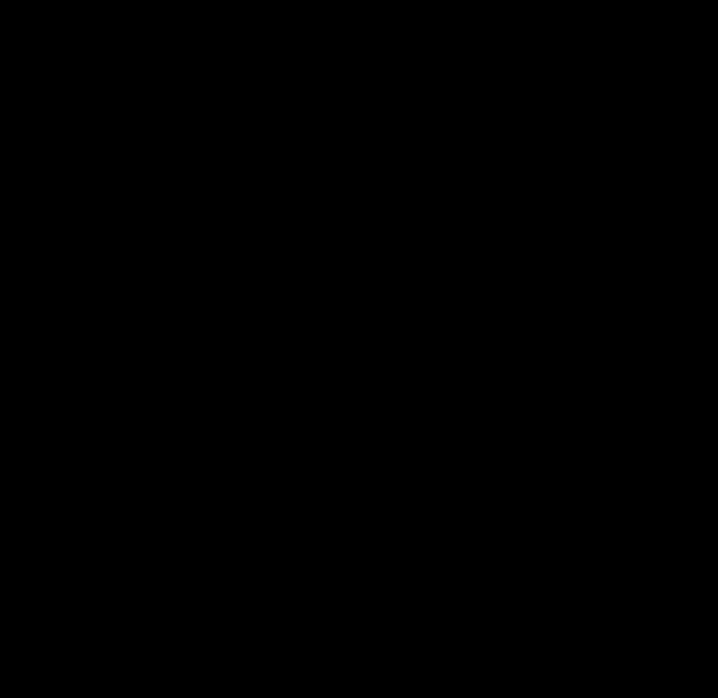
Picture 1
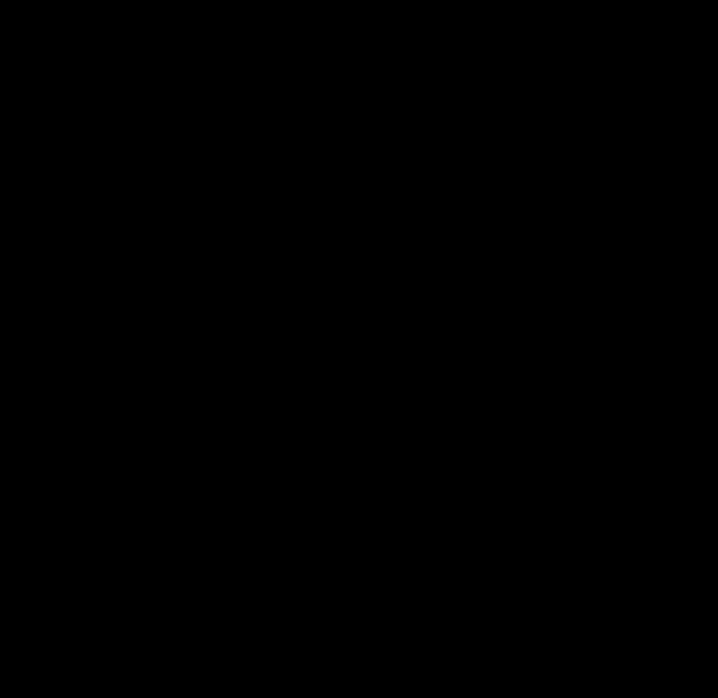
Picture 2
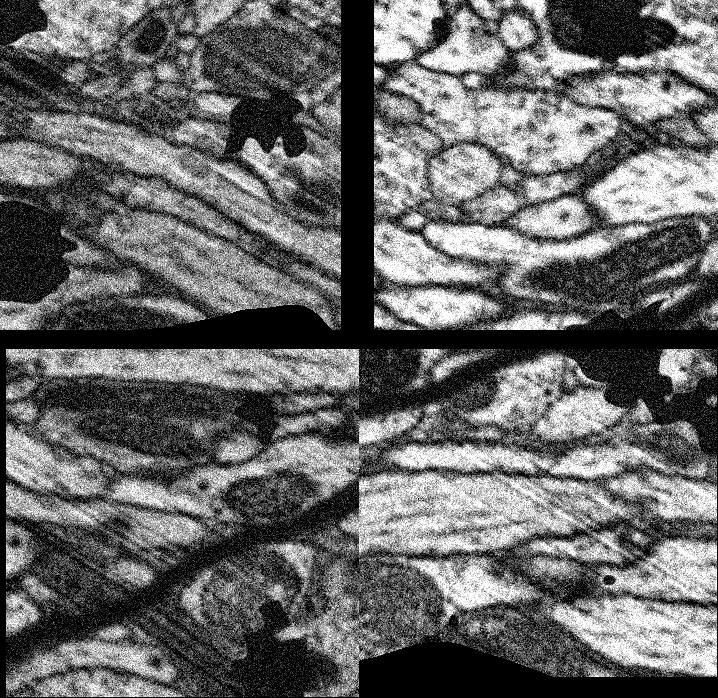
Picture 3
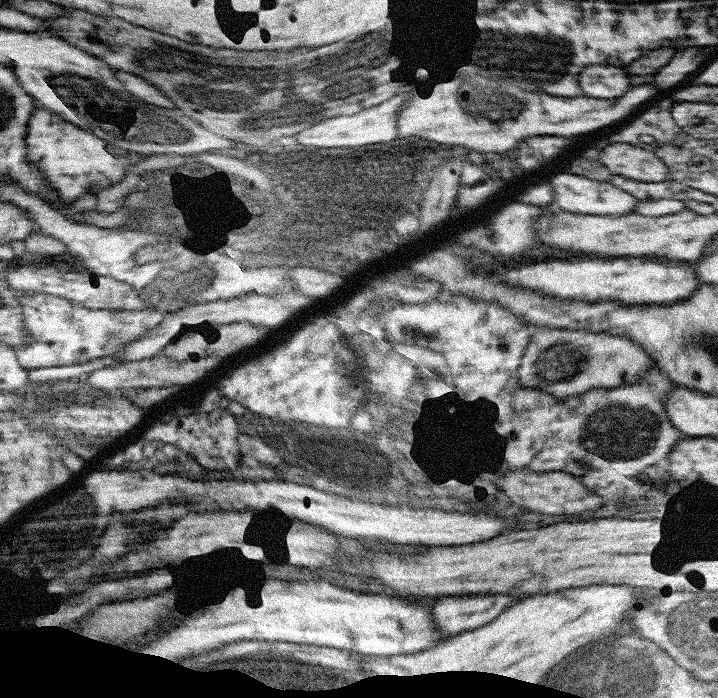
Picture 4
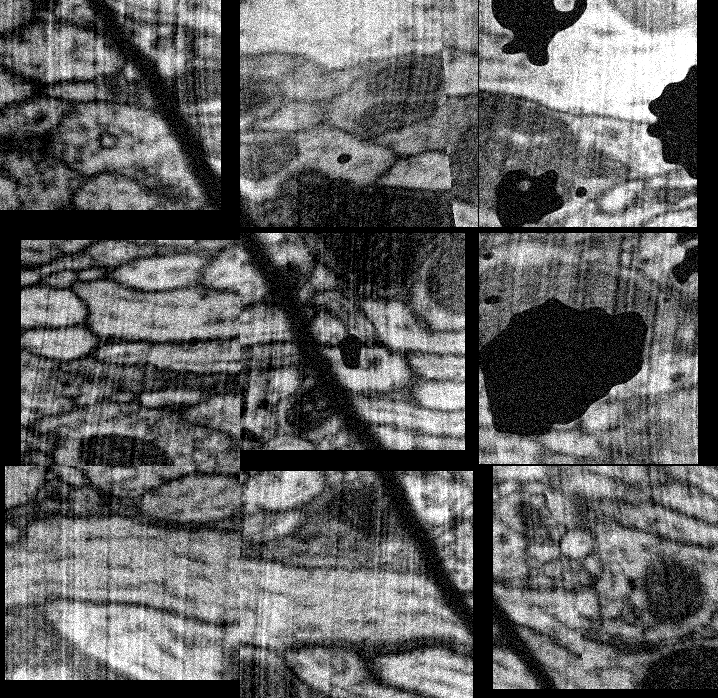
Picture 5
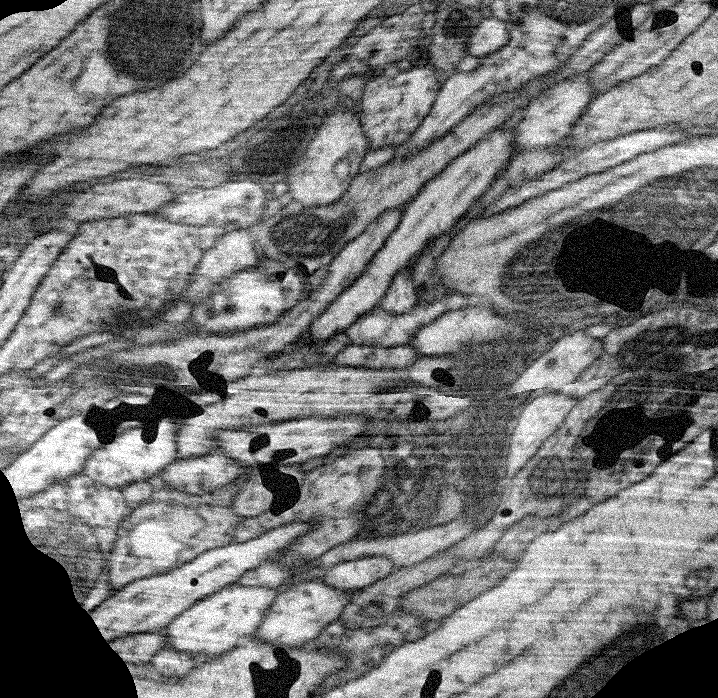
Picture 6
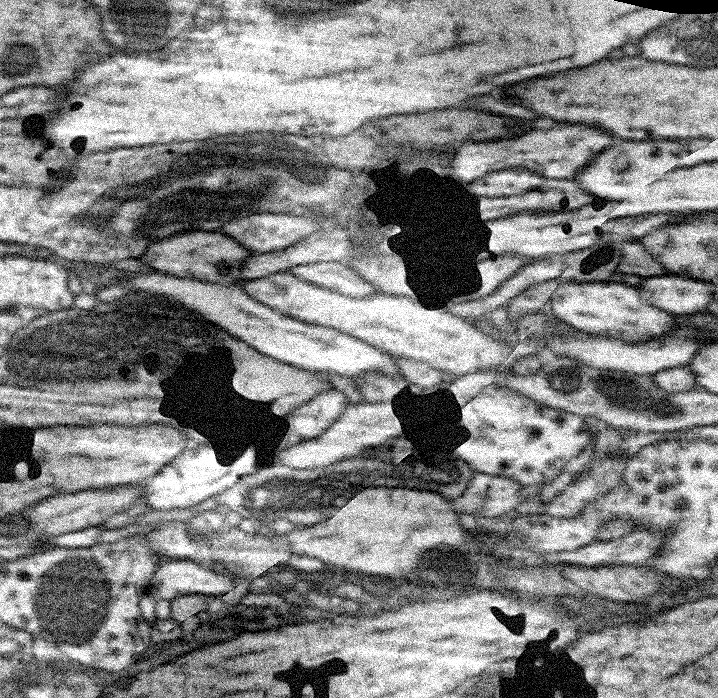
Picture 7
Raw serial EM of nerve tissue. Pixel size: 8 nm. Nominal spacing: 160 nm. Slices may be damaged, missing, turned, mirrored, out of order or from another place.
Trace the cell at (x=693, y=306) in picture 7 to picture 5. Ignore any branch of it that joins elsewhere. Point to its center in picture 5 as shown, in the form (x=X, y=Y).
(x=156, y=274)

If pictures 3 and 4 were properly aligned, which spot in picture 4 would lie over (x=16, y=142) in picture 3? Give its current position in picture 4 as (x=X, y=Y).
(x=344, y=530)

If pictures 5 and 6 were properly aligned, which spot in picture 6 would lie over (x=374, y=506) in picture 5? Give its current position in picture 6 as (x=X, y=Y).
(x=309, y=138)

